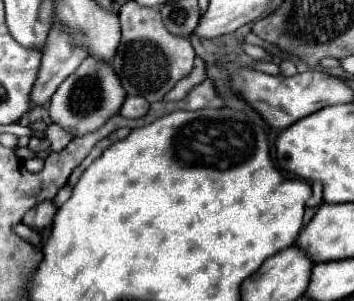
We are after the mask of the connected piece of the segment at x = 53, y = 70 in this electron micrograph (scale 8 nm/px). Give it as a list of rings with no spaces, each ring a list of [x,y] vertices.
[[[50,31],[48,43],[44,47],[42,65],[36,77],[36,83],[30,93],[32,105],[40,107],[50,101],[56,87],[82,63],[84,51],[76,51],[76,47],[70,45],[68,31]]]

